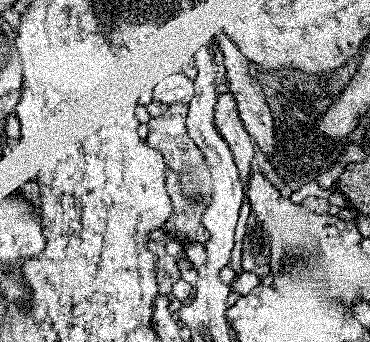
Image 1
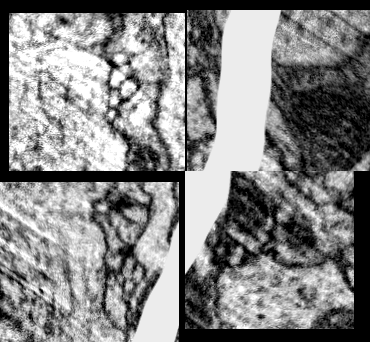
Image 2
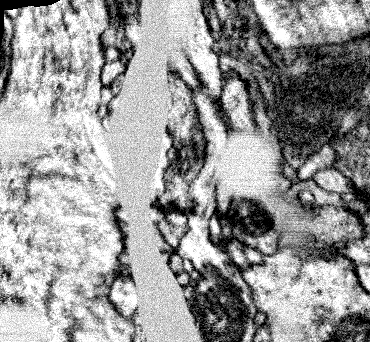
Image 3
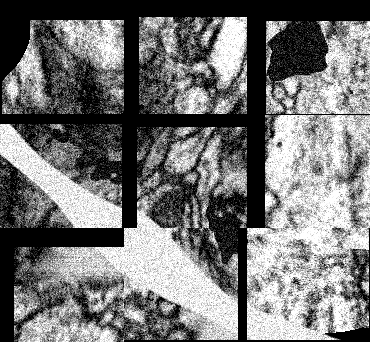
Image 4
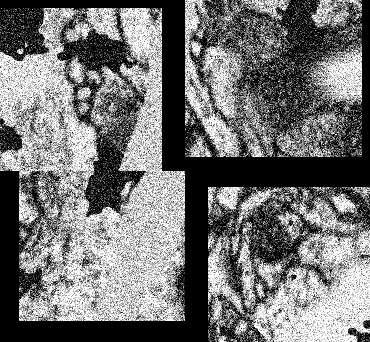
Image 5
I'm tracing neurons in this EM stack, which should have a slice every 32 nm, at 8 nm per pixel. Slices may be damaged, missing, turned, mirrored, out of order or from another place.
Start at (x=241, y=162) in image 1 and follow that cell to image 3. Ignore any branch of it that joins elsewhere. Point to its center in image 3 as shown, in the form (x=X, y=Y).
(x=236, y=94)

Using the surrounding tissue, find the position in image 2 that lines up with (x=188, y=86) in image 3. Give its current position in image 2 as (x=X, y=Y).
(x=159, y=87)

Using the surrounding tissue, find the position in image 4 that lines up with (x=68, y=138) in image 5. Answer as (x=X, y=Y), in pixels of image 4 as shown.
(x=297, y=120)

